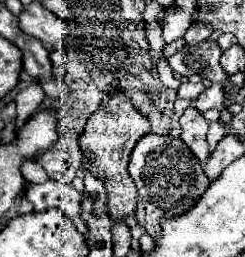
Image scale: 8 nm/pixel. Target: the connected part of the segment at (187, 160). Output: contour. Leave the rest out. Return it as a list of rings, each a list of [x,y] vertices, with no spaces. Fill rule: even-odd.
[[[145,135],[139,139],[131,153],[129,161],[129,175],[133,177],[137,189],[139,189],[139,201],[135,217],[139,225],[147,229],[147,233],[155,239],[159,235],[159,221],[163,217],[181,215],[189,207],[193,207],[203,191],[209,187],[209,179],[203,173],[201,163],[191,155],[189,147],[179,139],[171,135]]]

